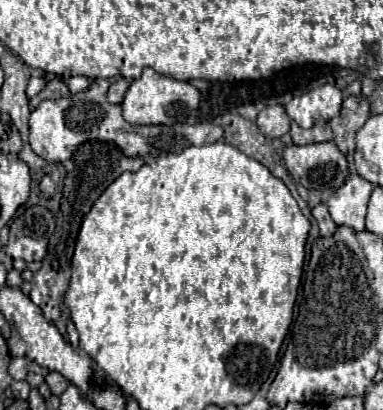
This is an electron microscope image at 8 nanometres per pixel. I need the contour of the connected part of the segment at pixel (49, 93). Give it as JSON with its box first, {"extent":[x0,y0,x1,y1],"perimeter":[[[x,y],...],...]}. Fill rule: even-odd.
{"extent":[30,79,70,109],"perimeter":[[[52,79],[52,81],[46,83],[46,87],[34,99],[30,99],[30,107],[36,109],[40,105],[40,101],[44,101],[44,99],[60,99],[60,97],[66,97],[68,93],[70,93],[68,87],[60,79]]]}

